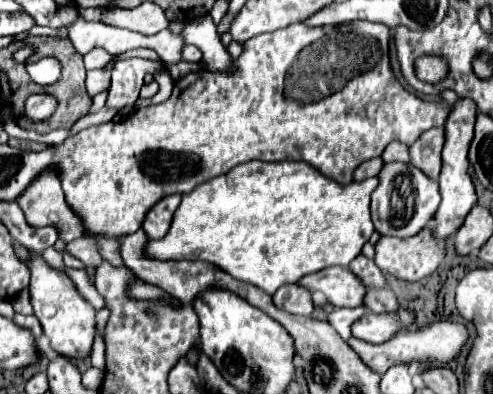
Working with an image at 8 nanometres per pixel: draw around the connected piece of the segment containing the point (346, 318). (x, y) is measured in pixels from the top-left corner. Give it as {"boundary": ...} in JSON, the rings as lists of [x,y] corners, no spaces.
{"boundary":[[[364,306],[360,308],[336,308],[328,314],[328,322],[330,326],[344,338],[348,340],[352,334],[350,334],[350,326],[354,320],[358,320],[360,316],[364,316],[368,310]]]}

